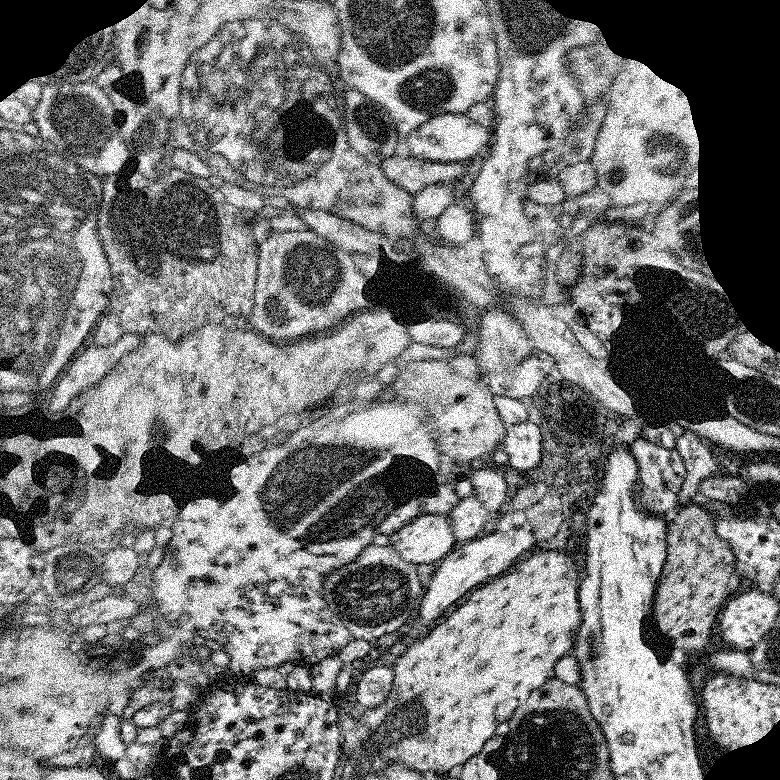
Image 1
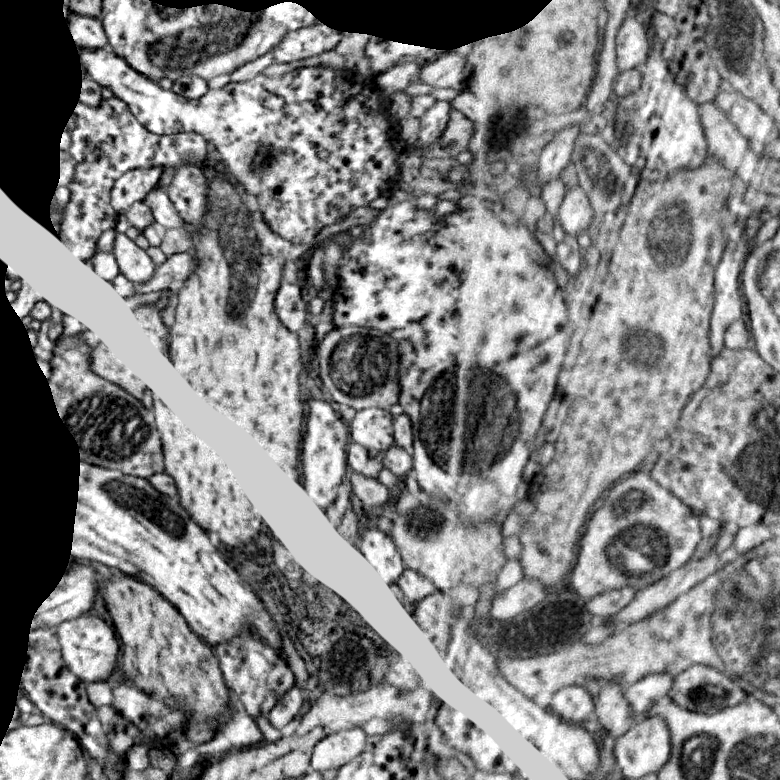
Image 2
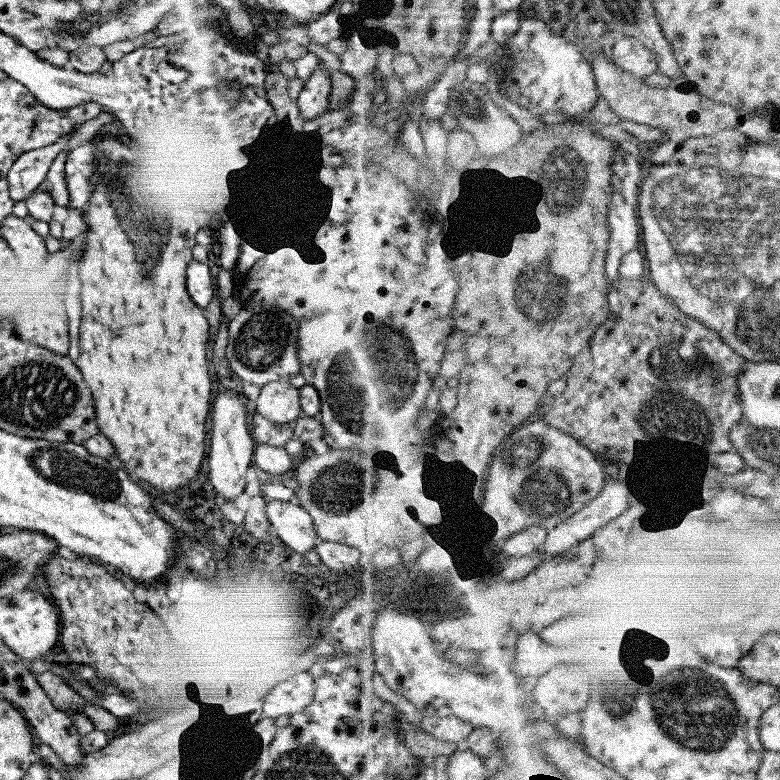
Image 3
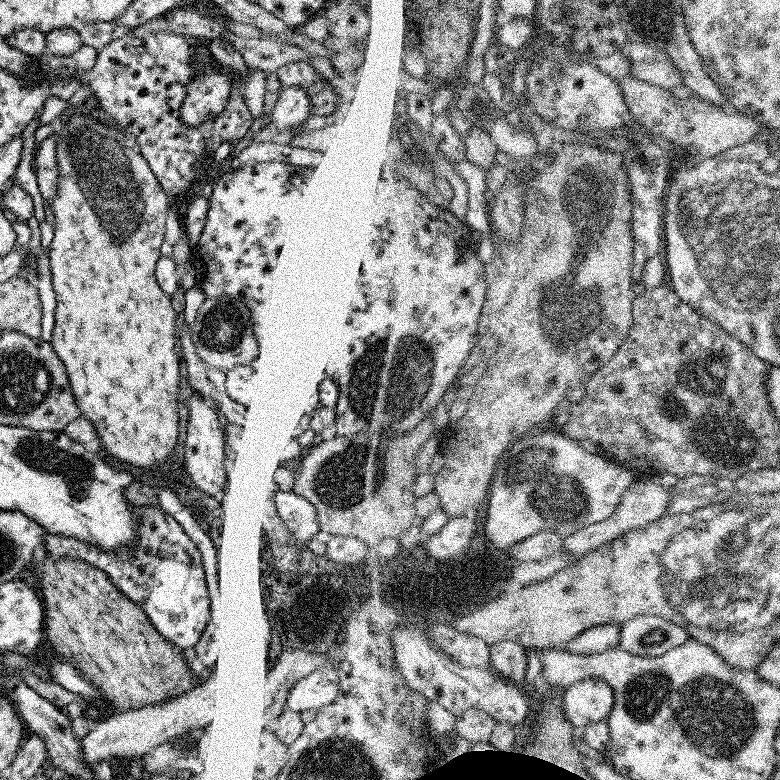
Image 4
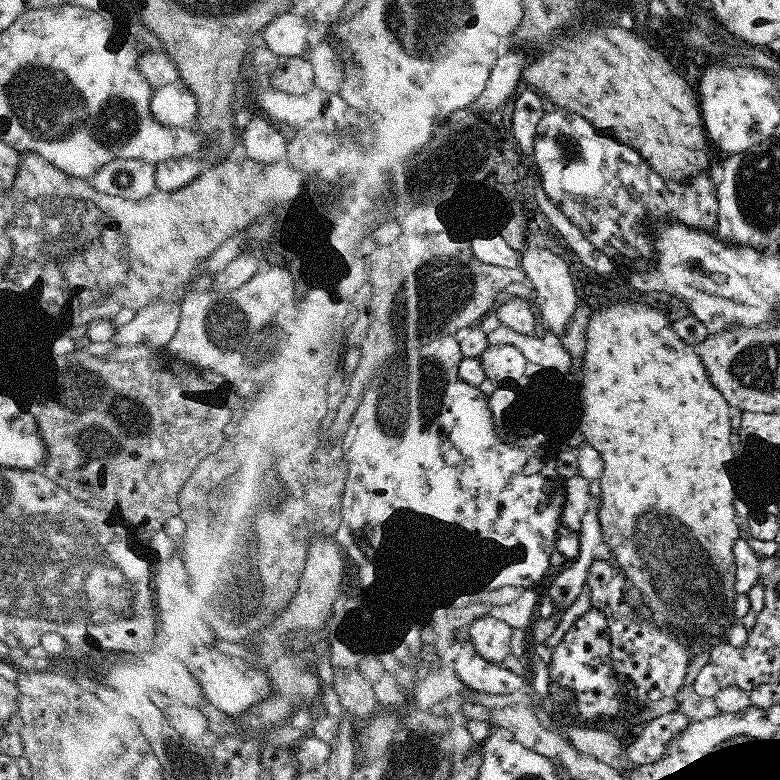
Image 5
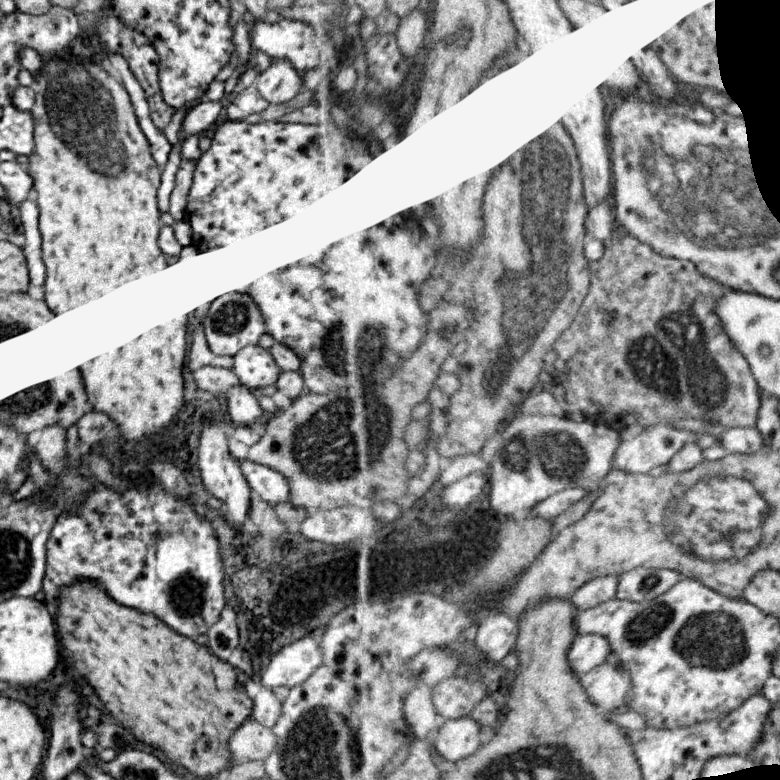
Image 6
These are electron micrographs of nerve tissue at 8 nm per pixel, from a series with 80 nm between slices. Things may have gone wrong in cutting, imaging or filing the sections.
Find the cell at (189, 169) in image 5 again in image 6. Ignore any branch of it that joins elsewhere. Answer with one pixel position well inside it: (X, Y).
(601, 591)

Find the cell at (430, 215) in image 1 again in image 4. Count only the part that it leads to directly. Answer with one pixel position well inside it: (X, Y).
(701, 737)

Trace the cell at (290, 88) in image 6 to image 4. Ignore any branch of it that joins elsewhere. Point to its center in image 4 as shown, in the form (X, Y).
(292, 109)

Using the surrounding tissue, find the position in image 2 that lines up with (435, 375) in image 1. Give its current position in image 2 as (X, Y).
(482, 569)

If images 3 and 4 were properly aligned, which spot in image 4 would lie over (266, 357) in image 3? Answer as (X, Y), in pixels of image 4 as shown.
(230, 343)

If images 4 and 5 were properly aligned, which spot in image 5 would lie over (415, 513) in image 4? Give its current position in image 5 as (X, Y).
(363, 270)

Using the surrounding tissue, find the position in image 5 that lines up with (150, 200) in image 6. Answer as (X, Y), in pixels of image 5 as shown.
(611, 500)

